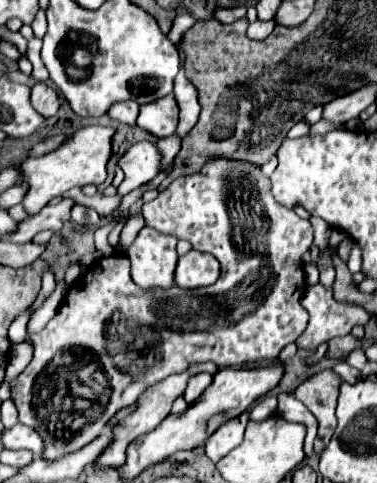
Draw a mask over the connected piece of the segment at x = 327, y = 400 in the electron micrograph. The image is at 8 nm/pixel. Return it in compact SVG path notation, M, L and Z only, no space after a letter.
M323 370L313 378L305 380L303 384L299 384L295 390L295 398L301 400L319 422L319 430L315 438L317 454L325 448L325 444L329 444L333 430L337 426L335 406L337 406L337 384L341 382L343 380L335 376L331 370Z

